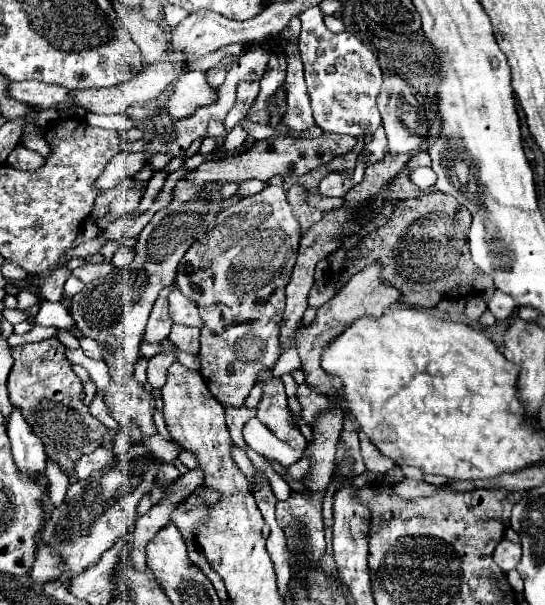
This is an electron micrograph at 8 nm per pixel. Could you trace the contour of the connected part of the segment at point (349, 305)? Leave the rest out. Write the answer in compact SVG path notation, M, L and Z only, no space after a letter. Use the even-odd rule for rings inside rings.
M371 263L369 267L365 267L365 271L359 271L357 275L353 275L347 281L347 285L343 289L339 289L337 295L331 301L327 301L329 305L321 305L317 309L315 321L299 333L299 337L297 337L297 351L299 351L301 363L303 363L305 383L309 387L315 387L315 391L319 391L323 395L331 395L331 397L339 395L339 379L331 379L331 377L327 377L325 371L321 371L319 357L321 357L323 345L329 343L331 339L335 339L335 335L339 335L345 327L349 327L357 317L363 317L363 313L371 315L371 317L379 317L379 315L383 315L389 309L389 305L399 301L401 291L391 287L391 285L385 285L379 275L381 275L379 263Z

